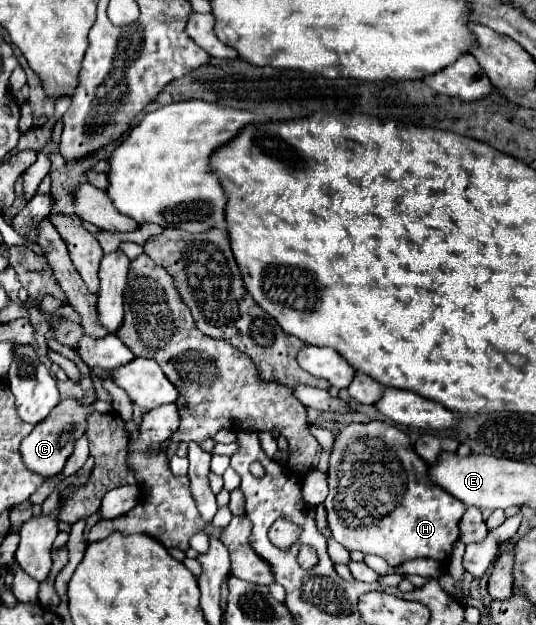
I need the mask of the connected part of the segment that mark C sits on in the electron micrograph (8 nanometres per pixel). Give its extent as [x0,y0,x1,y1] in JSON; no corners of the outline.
[21,397,111,477]

